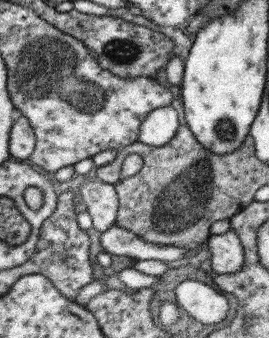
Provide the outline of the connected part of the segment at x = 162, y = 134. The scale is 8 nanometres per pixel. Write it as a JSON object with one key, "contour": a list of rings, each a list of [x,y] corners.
{"contour":[[[170,106],[154,108],[139,125],[138,140],[149,146],[163,146],[178,129],[177,112]]]}

